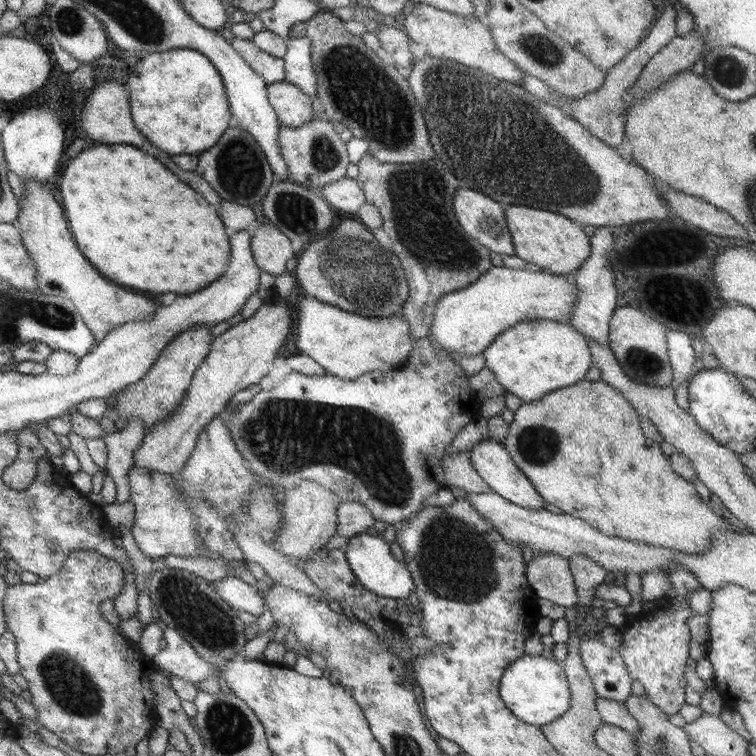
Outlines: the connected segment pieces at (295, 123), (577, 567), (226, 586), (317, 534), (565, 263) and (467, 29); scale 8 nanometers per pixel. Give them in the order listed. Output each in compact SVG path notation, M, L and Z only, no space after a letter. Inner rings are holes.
M284 81L268 85L267 90L269 102L282 125L298 128L316 118L317 104L298 86Z
M574 554L568 559L580 605L589 605L594 600L592 588L604 583L608 571L586 555Z
M238 577L214 580L211 586L237 612L248 612L257 617L264 612L265 599L262 594Z
M304 480L300 485L286 490L286 498L281 508L283 526L279 534L274 536L272 546L288 557L291 562L298 563L300 559L306 561L337 534L336 510L340 501L338 494L310 480Z
M510 205L505 209L505 216L516 256L526 262L538 264L542 268L552 268L554 274L568 274L572 270L578 270L590 256L591 239L584 233L581 225L561 214Z
M418 3L418 5L414 5L412 12L401 17L400 23L414 42L426 45L430 57L478 68L486 74L492 74L496 78L502 78L511 83L522 84L524 80L526 73L506 58L501 50L498 50L485 21L479 20L477 17L460 17L444 10L438 10L434 6Z

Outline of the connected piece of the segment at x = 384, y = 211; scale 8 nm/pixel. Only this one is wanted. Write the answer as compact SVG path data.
M366 153L357 165L359 175L355 181L365 192L366 202L380 211L384 232L392 240L392 250L406 270L409 296L403 305L402 316L410 326L411 338L418 340L429 337L434 308L439 299L455 290L469 287L476 278L480 278L492 266L490 250L462 230L452 214L452 200L440 200L442 192L448 192L448 184L458 184L458 178L454 178L454 174L450 174L440 162L382 164L372 154Z

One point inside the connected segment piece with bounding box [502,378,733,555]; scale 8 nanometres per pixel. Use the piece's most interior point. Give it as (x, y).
(582, 448)

